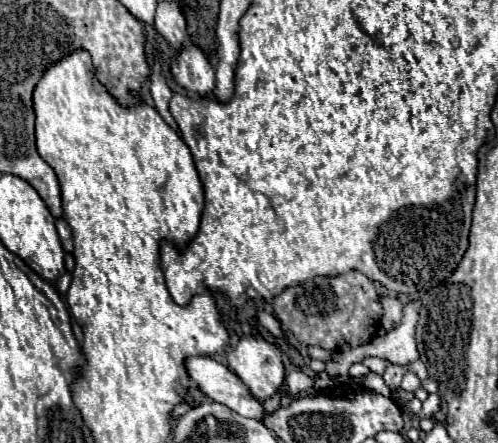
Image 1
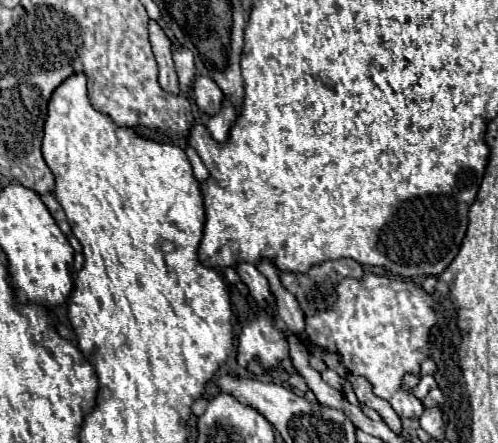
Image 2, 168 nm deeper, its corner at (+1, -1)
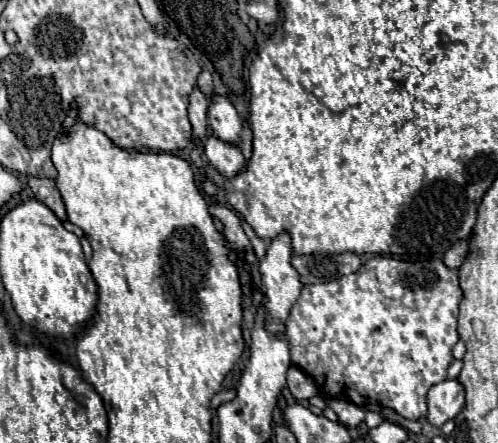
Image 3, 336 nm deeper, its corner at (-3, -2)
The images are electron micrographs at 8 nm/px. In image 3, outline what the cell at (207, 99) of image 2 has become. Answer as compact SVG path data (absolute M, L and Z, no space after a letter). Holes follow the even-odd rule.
M214 94L210 98L208 124L210 124L212 132L216 136L220 136L220 140L236 140L236 144L240 142L242 120L240 120L236 108L232 106L232 102L226 96Z

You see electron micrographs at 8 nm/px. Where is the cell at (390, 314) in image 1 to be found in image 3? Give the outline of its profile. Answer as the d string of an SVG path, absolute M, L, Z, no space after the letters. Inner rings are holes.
M376 256L372 260L368 260L366 264L362 264L360 272L342 276L338 280L332 282L324 282L324 284L314 284L314 286L302 286L300 298L296 300L296 304L290 310L288 316L288 326L286 326L286 338L290 344L290 354L292 354L292 364L302 368L318 386L318 390L328 398L342 398L354 404L378 404L378 406L386 406L396 410L400 416L408 418L408 420L420 420L426 416L426 392L430 390L430 386L442 382L446 378L446 370L448 366L454 362L452 356L452 346L458 342L458 304L462 298L462 290L458 286L458 270L450 270L444 266L444 262L440 258L430 258L424 260L424 264L420 262L418 270L414 268L412 274L404 274L402 268L414 268L408 262L396 260L396 258L388 258L388 256Z

